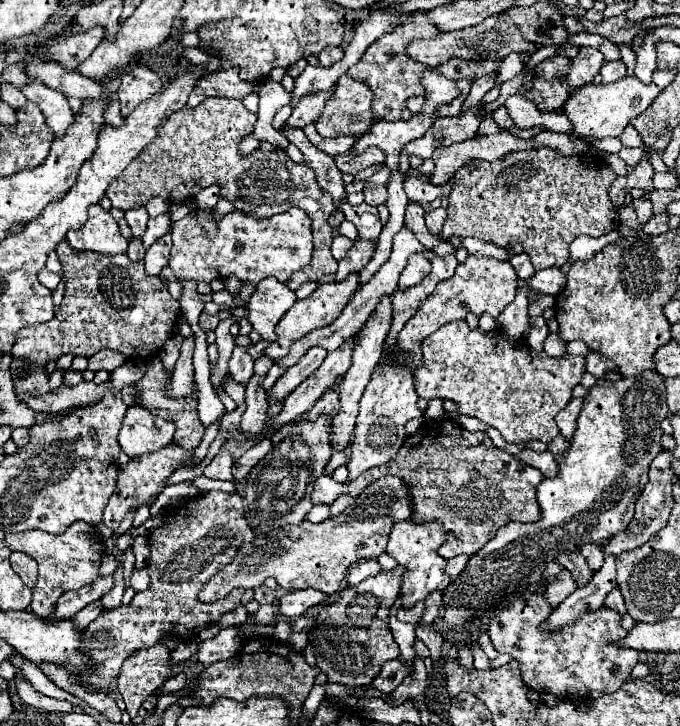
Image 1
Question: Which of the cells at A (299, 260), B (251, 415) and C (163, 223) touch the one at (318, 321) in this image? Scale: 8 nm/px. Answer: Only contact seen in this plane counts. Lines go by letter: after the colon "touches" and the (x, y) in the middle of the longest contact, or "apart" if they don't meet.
A: apart
B: touches (269, 357)
C: apart

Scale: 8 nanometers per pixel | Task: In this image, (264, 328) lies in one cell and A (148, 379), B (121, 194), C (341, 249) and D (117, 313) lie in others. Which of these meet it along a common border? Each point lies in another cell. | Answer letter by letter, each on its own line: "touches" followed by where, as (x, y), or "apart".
A: apart
B: touches (289, 287)
C: apart
D: apart

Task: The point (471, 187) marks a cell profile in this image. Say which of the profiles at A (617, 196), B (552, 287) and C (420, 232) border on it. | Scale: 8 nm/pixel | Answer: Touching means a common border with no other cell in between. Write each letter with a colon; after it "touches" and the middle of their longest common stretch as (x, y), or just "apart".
A: touches (609, 196)
B: touches (548, 267)
C: touches (438, 239)

